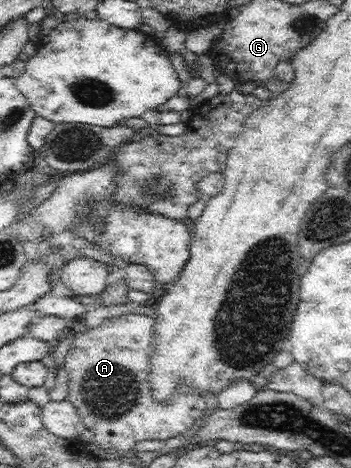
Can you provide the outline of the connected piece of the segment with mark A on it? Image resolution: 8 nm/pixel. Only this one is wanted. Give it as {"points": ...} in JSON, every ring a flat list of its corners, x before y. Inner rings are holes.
{"points":[[128,313,126,316,114,316,96,328,88,328,76,333,69,345,70,352,65,356,64,367,70,380,67,400,77,409,80,419,86,428,95,434,96,445,104,450,128,451,140,440,163,440,178,436,194,426,198,418,207,410,205,398,196,393,182,381,170,398,170,402,158,402,150,388,150,352,154,342,154,316]]}

